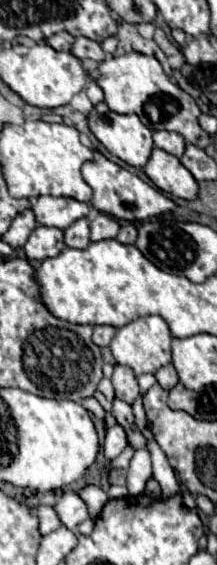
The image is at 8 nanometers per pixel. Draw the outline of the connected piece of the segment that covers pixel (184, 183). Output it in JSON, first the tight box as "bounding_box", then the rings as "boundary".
{"bounding_box":[144,148,198,200],"boundary":[[[154,148],[146,166],[144,174],[166,194],[172,194],[176,198],[192,200],[198,194],[198,184],[188,174],[188,170],[180,164],[180,160],[160,148]]]}

